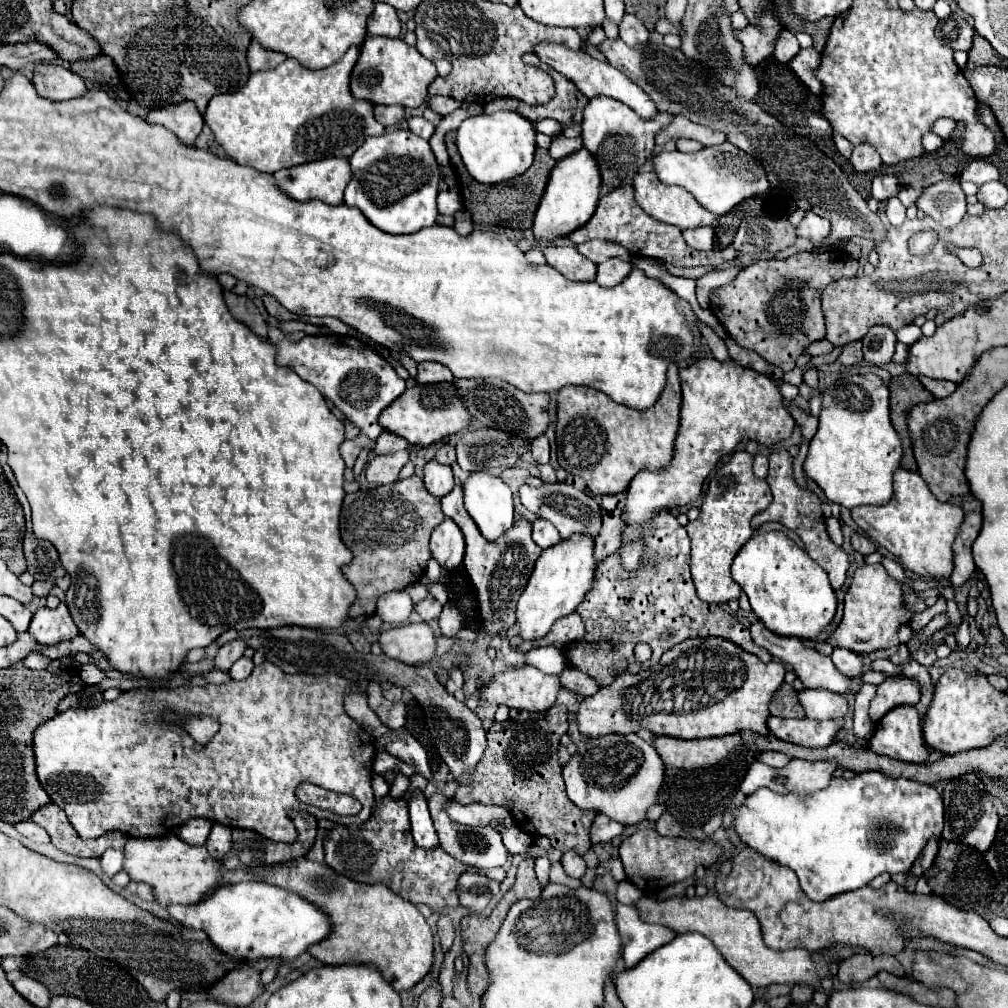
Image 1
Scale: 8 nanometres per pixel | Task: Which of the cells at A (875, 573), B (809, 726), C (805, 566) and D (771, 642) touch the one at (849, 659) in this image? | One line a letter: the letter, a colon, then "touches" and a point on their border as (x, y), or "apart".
A: touches (848, 649)
B: apart
C: apart
D: touches (838, 669)

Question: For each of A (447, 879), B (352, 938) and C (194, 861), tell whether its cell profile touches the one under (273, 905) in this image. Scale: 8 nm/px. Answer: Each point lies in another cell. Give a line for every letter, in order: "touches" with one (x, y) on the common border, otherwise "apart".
A: apart
B: touches (309, 901)
C: touches (194, 904)

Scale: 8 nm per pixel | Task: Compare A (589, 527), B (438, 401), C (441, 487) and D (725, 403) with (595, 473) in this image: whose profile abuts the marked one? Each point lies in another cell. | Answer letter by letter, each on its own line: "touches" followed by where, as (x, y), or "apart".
A: touches (592, 494)
B: apart
C: apart
D: touches (674, 443)

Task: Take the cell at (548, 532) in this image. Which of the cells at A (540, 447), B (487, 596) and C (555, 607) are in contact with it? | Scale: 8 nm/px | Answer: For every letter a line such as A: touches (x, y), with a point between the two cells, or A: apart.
A: apart
B: touches (532, 538)
C: touches (552, 545)

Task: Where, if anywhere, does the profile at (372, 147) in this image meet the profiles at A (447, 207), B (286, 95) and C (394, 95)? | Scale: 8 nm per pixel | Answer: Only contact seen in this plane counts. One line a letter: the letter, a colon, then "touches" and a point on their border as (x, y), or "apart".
A: touches (436, 203)
B: touches (365, 140)
C: apart

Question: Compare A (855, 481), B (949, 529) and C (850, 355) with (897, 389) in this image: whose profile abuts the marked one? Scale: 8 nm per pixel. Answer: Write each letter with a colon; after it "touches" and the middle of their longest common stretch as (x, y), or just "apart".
A: touches (900, 442)
B: touches (908, 469)
C: apart

